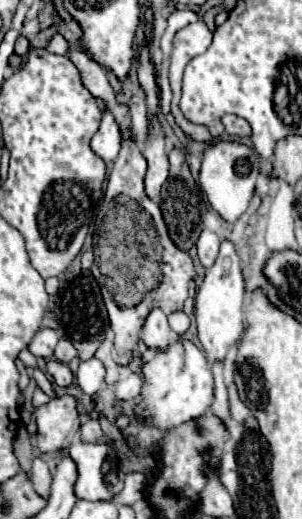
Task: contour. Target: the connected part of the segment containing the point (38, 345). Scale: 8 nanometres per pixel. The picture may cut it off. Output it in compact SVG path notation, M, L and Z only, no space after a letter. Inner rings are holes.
M41 329L41 331L33 337L33 341L31 341L31 345L29 345L29 351L31 351L35 357L51 359L57 341L59 341L59 337L57 337L57 333L55 333L53 329Z

